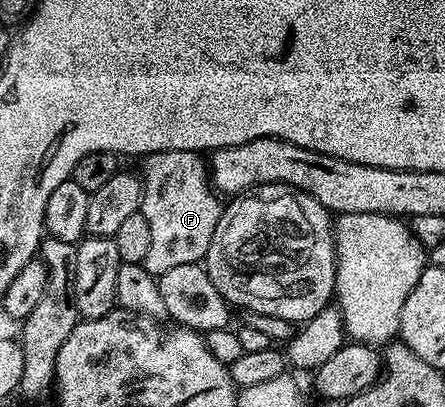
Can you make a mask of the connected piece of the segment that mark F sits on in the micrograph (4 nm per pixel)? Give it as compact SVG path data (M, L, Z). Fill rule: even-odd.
M163 150L160 154L147 155L143 162L144 167L138 171L140 184L138 213L146 216L150 224L150 252L146 252L142 265L149 273L159 276L170 268L178 268L178 264L200 262L207 255L210 240L214 240L214 228L218 228L222 201L220 202L219 198L221 195L214 189L210 166L203 153L195 150Z

